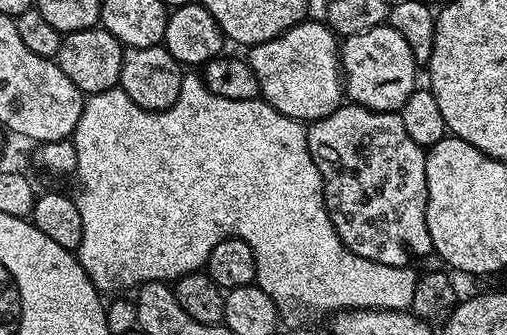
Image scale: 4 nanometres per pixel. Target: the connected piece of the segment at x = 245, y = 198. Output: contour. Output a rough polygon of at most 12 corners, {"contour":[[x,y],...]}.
{"contour":[[182,76],[85,97],[75,256],[102,294],[238,237],[313,313],[408,310],[300,121]]}

